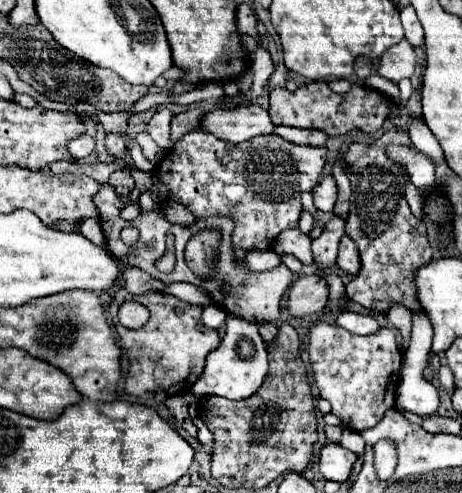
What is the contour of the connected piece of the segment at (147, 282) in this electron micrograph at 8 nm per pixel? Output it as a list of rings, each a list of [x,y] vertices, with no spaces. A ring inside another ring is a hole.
[[[127,266],[123,270],[123,278],[125,278],[127,292],[133,294],[133,296],[141,296],[141,294],[147,294],[147,292],[165,294],[165,284],[161,280],[151,278],[147,272],[143,272],[135,266]]]

